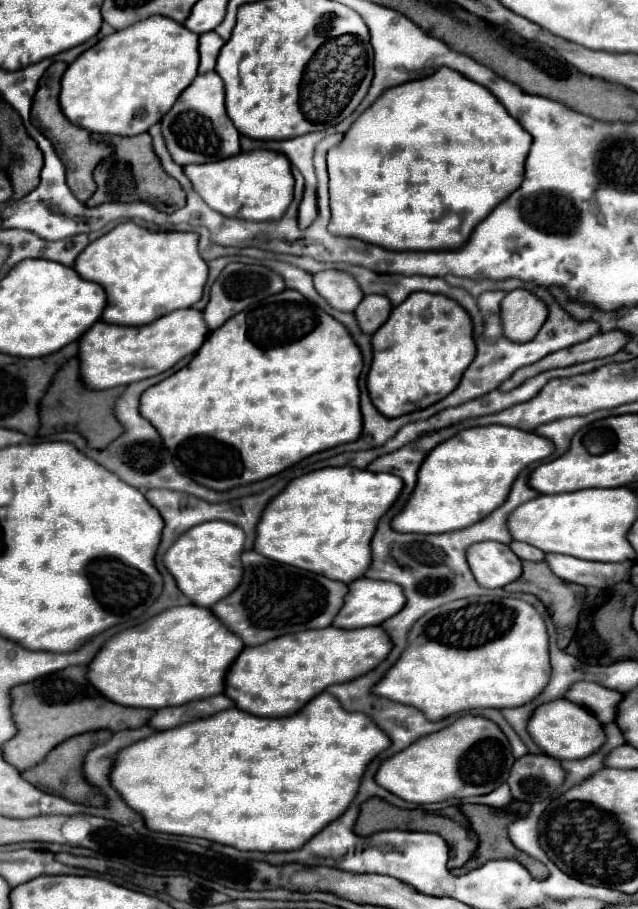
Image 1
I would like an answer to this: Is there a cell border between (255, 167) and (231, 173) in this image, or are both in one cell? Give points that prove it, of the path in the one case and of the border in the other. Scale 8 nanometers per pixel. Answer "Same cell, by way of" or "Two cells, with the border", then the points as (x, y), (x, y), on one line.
Same cell, by way of (233, 167)

